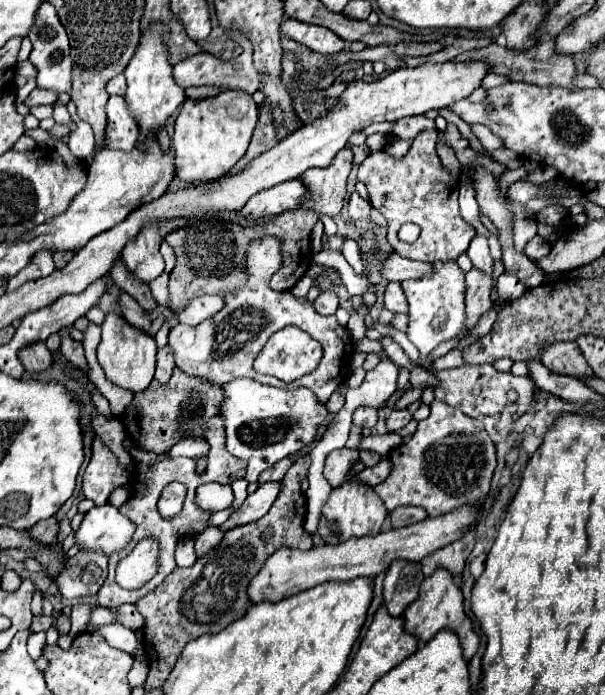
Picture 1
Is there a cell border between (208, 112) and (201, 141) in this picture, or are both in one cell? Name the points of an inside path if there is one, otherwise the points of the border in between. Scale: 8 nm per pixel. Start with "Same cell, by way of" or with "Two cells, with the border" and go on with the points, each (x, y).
Same cell, by way of (207, 127)

